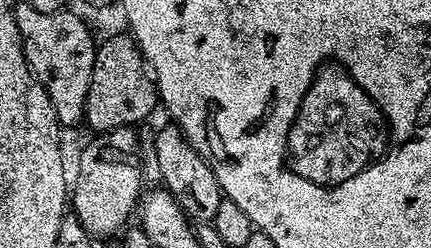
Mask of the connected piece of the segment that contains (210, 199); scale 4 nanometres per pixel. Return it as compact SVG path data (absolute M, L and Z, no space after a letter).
M168 125L156 133L155 163L159 166L160 177L163 178L162 186L174 197L177 206L189 220L214 220L217 205L221 205L224 193L219 188L219 182L210 162L204 159L197 149L193 149L193 145L183 136L180 127Z

